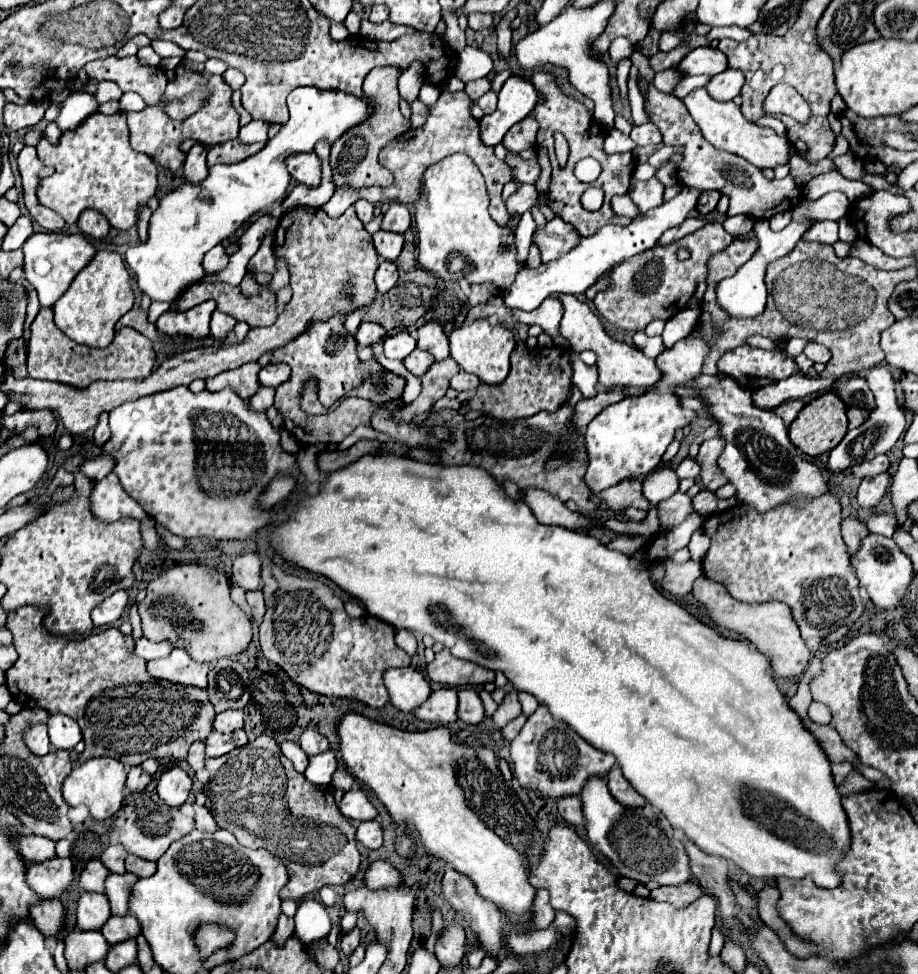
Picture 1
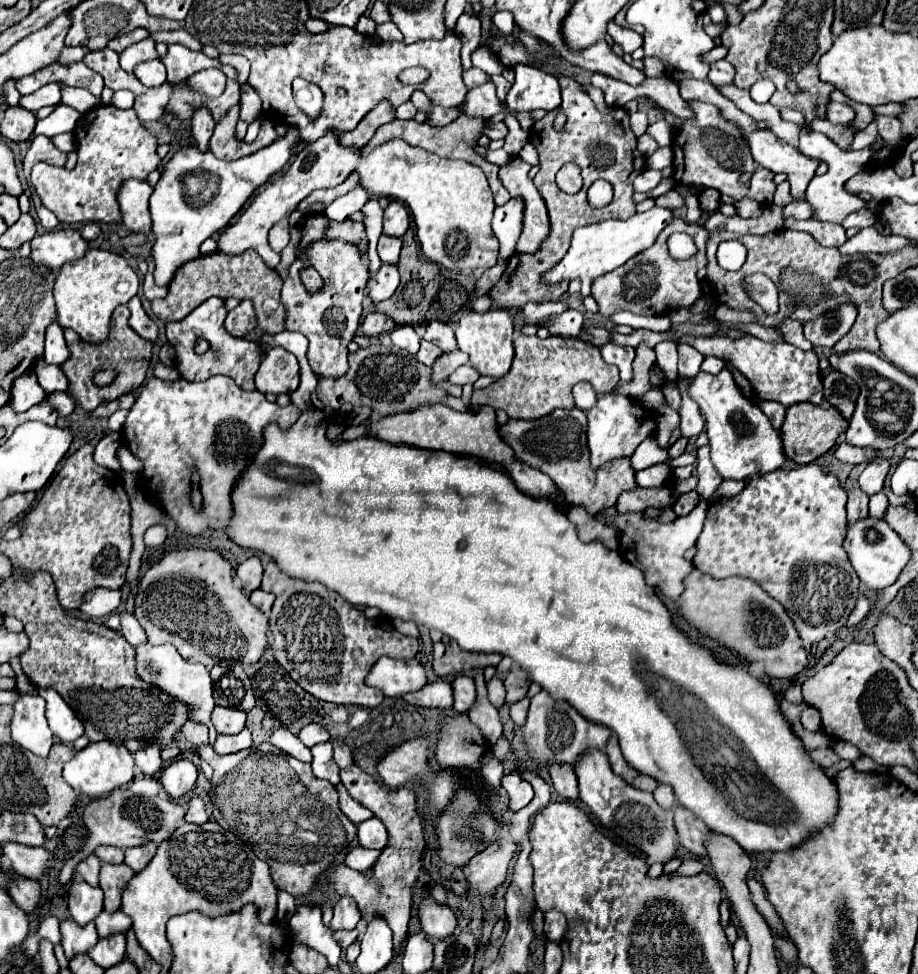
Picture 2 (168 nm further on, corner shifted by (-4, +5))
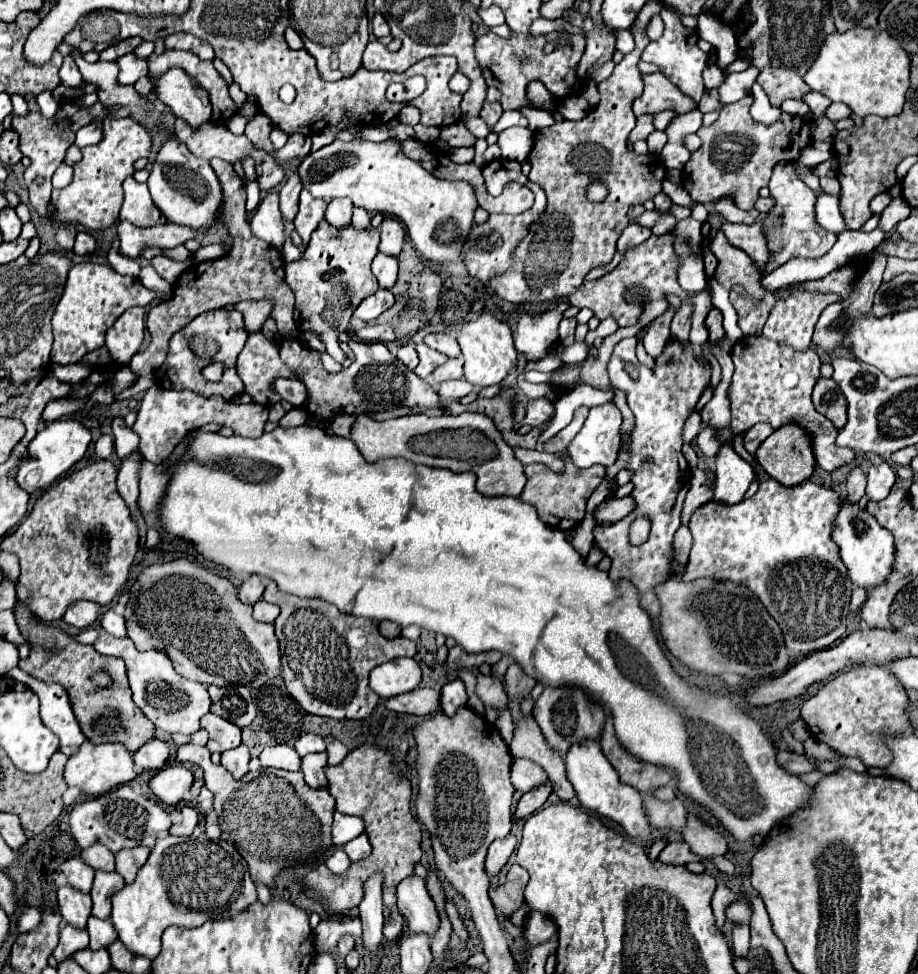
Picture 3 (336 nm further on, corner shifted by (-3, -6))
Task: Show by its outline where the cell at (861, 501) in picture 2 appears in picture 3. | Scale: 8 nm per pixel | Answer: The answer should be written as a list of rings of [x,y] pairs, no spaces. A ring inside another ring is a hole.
[[[860,466],[852,468],[848,478],[846,478],[846,486],[848,486],[848,500],[850,502],[858,502],[864,496],[866,490],[866,474]]]

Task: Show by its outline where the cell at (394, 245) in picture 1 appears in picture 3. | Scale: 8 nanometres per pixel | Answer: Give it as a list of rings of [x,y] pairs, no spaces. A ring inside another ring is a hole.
[[[378,254],[372,262],[372,272],[378,280],[378,286],[384,290],[390,290],[396,282],[396,272],[398,272],[398,262],[396,258],[390,258],[386,254]]]

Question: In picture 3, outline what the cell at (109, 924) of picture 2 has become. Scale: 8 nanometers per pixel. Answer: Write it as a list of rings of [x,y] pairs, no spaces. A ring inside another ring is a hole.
[[[90,916],[86,930],[90,934],[90,944],[88,944],[90,950],[106,948],[110,942],[114,942],[118,938],[110,920],[98,920],[98,918]]]

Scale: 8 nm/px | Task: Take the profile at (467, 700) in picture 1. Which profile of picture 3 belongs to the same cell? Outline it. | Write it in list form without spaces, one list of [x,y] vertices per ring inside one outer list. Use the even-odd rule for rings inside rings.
[[[450,680],[442,686],[442,692],[440,692],[440,706],[442,706],[442,712],[452,716],[460,706],[466,706],[468,702],[468,696],[466,696],[466,688],[462,684],[462,680]]]

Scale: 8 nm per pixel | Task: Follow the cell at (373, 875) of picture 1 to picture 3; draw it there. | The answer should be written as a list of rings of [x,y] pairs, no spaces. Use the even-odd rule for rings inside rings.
[[[338,848],[336,852],[332,852],[332,854],[326,858],[326,866],[328,866],[334,874],[342,874],[342,872],[348,870],[348,866],[350,866],[350,858],[346,856],[344,850]]]

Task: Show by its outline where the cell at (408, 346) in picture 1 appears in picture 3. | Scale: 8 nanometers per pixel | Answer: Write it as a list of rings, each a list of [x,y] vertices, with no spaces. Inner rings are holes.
[[[404,344],[404,346],[400,346],[396,356],[398,356],[410,370],[414,370],[414,368],[418,366],[418,354],[416,354],[416,350],[414,350],[412,344]]]

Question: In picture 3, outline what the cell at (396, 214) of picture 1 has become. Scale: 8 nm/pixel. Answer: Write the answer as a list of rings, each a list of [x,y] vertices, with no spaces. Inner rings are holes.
[[[384,218],[380,226],[380,252],[386,256],[398,256],[404,242],[404,226],[394,218]]]

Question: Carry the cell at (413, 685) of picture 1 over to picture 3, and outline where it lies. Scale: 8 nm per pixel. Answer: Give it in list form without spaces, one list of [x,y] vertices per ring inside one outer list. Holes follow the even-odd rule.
[[[396,658],[370,672],[370,688],[382,698],[404,694],[420,684],[420,666],[414,658]]]

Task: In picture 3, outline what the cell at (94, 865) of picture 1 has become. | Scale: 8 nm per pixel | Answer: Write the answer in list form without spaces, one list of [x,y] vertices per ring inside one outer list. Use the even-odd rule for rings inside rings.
[[[68,858],[62,862],[60,870],[66,874],[68,884],[74,886],[76,890],[88,892],[92,888],[92,878],[94,878],[94,868],[86,866],[80,858]]]

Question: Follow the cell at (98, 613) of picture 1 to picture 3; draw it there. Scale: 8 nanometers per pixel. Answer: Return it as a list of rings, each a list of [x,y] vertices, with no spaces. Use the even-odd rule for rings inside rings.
[[[84,600],[74,602],[74,604],[68,606],[62,620],[70,626],[76,626],[76,628],[88,628],[98,620],[100,610],[102,610],[102,606],[98,606],[94,602],[84,602]]]

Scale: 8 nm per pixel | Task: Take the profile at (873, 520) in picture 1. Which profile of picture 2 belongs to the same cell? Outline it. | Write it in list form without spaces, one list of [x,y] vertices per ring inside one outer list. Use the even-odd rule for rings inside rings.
[[[877,493],[869,498],[869,515],[875,519],[885,519],[885,511],[887,511],[887,495],[885,493]]]

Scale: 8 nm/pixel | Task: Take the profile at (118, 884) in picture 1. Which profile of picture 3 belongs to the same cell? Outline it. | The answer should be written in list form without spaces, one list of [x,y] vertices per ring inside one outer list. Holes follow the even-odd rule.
[[[96,872],[94,886],[90,890],[90,896],[94,902],[92,916],[102,918],[102,920],[108,918],[110,910],[112,910],[110,898],[114,892],[118,892],[122,888],[124,888],[124,878],[118,872]]]

